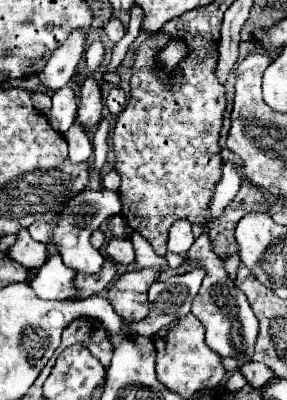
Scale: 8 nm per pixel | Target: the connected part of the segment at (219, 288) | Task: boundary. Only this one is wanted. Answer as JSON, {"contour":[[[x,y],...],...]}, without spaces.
{"contour":[[[205,224],[201,230],[201,236],[193,242],[193,246],[187,252],[187,262],[199,262],[205,268],[205,280],[201,284],[199,294],[195,296],[195,302],[191,306],[191,312],[201,320],[201,324],[205,326],[207,334],[207,346],[213,348],[215,352],[219,352],[221,356],[233,356],[243,360],[251,360],[253,348],[255,348],[255,338],[257,338],[257,318],[247,302],[247,296],[233,284],[233,280],[229,278],[227,270],[225,270],[225,262],[223,258],[219,258],[213,252],[213,244],[211,244],[211,236],[209,236],[209,226]]]}

